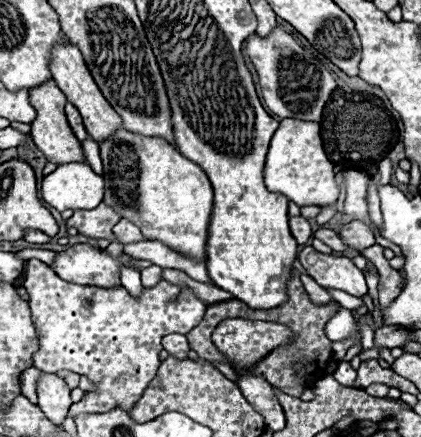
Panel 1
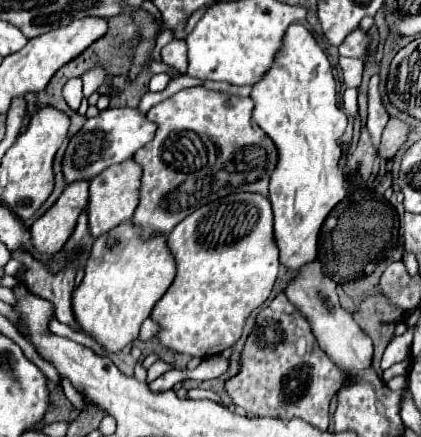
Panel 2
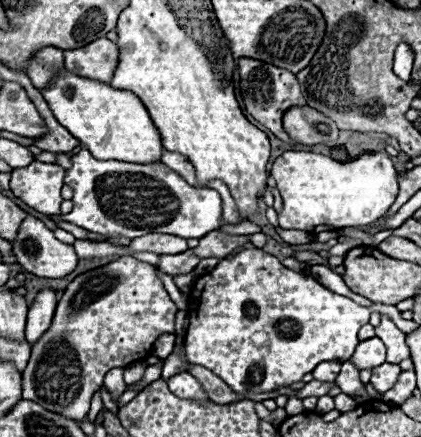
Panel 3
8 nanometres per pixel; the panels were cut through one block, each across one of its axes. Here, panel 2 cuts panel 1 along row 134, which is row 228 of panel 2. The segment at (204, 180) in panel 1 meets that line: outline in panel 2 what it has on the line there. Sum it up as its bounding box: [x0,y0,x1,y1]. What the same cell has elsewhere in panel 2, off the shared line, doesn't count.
[72,220,176,352]

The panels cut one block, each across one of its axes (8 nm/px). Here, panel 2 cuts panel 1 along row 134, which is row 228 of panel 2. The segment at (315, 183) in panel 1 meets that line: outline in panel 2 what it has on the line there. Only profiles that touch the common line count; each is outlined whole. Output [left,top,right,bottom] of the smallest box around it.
[252,24,346,270]

